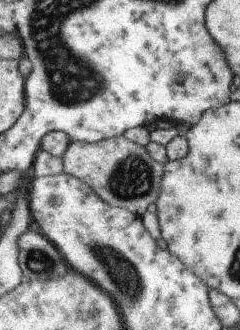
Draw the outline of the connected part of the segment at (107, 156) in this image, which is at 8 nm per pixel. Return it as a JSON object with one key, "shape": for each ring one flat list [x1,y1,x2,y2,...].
{"shape":[[118,136,99,141,98,143,71,142,62,158,66,174,76,176,78,179,90,184,90,187,93,187,99,196,111,206,124,208,141,216,148,211,148,207,150,207,152,203,156,204,157,199,160,197,165,164,158,163,150,155,147,146,128,141,126,137]]}

